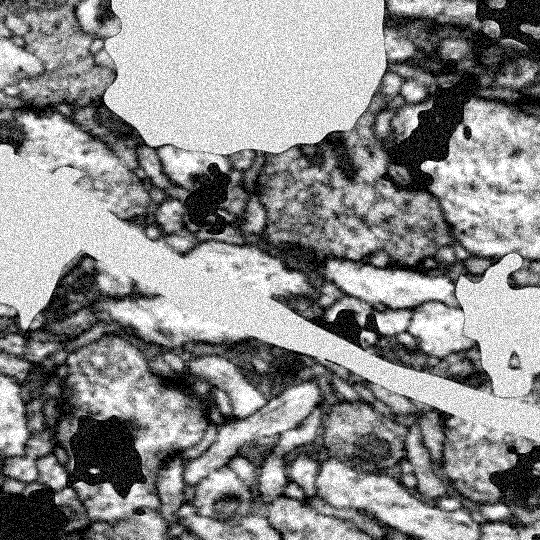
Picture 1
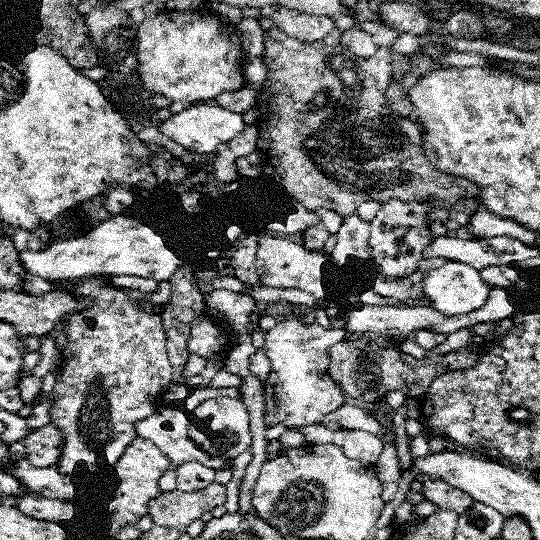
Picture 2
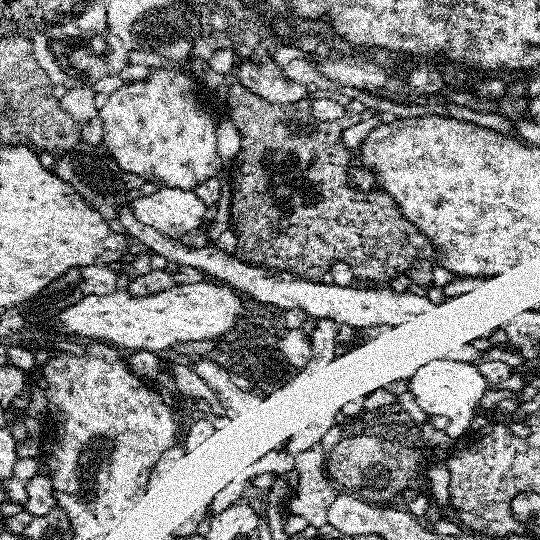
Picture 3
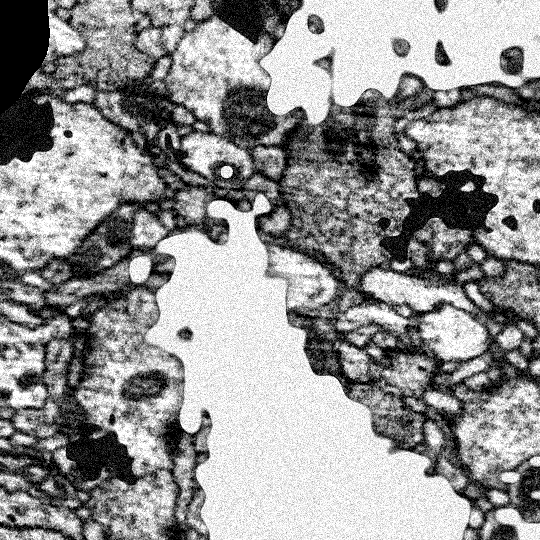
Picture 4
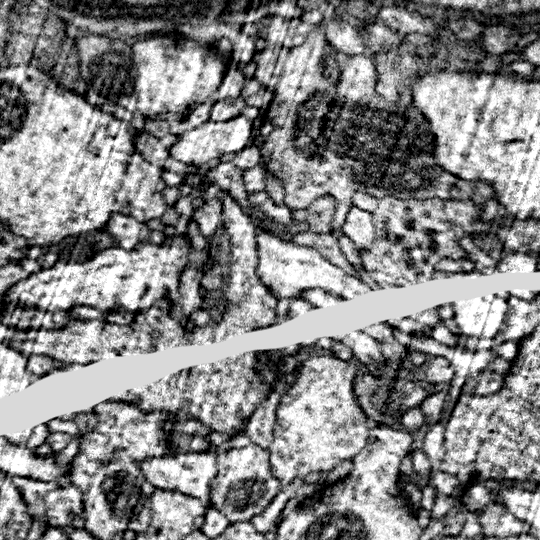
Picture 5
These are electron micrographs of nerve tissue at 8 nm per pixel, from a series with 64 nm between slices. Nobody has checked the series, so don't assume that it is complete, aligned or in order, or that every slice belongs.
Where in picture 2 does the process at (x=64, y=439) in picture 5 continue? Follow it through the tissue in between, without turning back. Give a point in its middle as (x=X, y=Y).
(x=30, y=385)

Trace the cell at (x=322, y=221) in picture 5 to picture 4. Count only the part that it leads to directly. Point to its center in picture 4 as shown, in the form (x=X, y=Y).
(x=350, y=298)

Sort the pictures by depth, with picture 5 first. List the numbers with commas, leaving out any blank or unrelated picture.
5, 2, 3, 1, 4

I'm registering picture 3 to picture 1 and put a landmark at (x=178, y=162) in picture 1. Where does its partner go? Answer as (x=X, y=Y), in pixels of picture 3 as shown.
(x=151, y=210)

